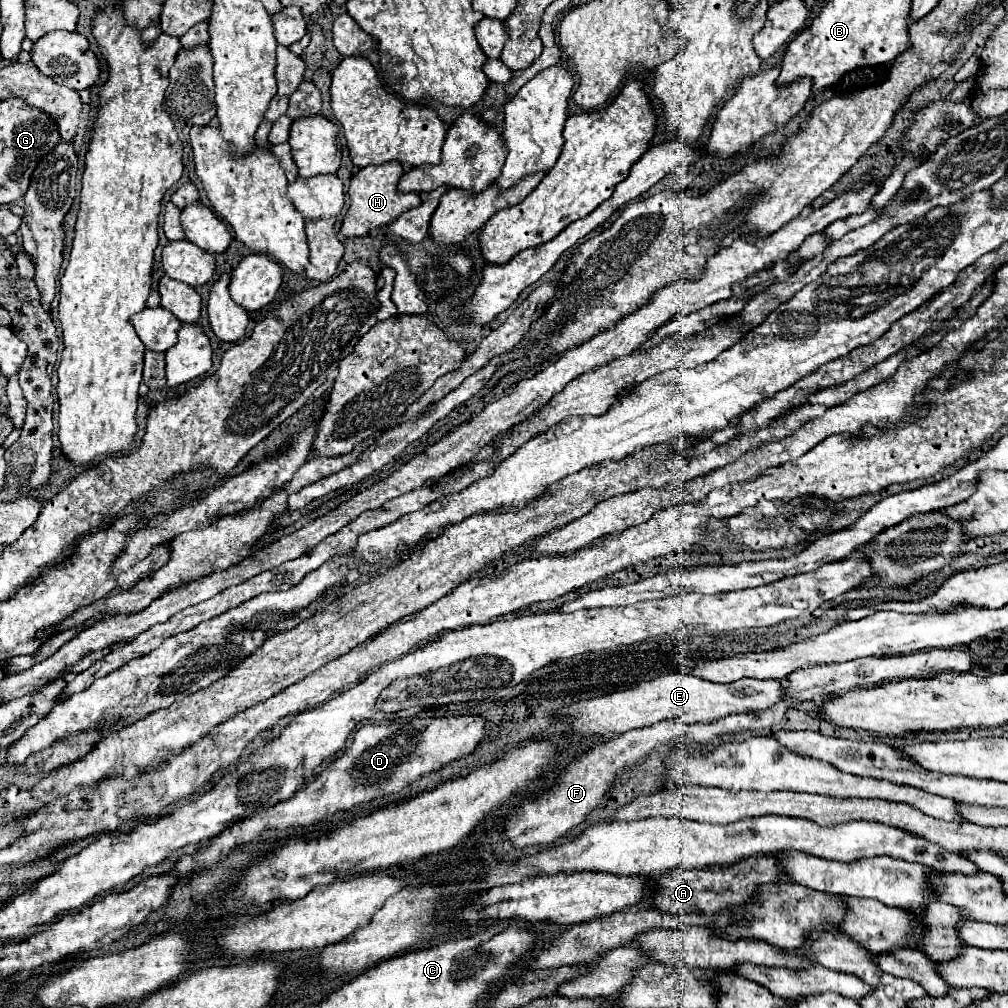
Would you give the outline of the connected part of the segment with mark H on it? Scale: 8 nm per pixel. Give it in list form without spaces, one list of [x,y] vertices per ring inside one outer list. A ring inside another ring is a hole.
[[[386,162],[380,166],[358,170],[350,182],[350,190],[348,190],[350,208],[344,216],[340,232],[344,236],[366,236],[374,228],[380,228],[384,224],[392,224],[402,212],[416,208],[420,202],[420,196],[418,194],[402,194],[396,188],[402,174],[404,174],[404,170],[402,170],[400,162]]]

